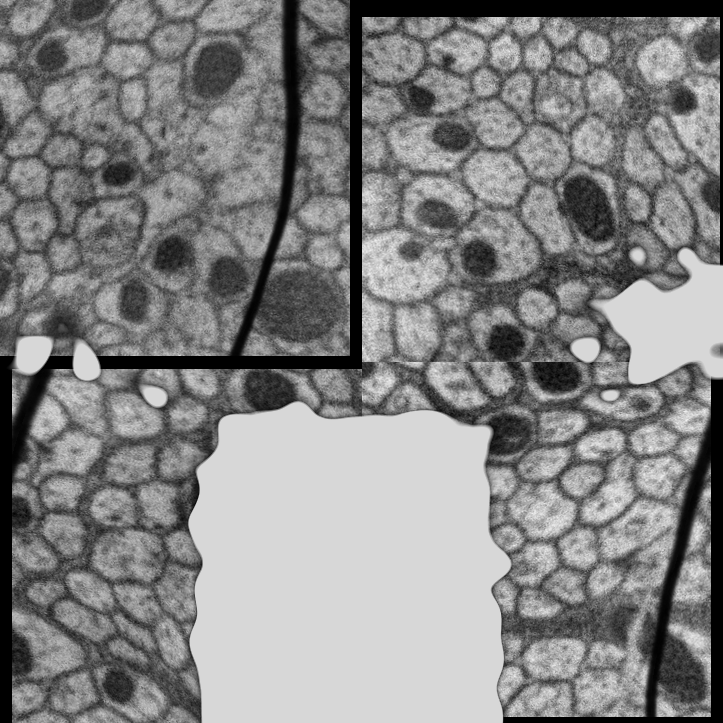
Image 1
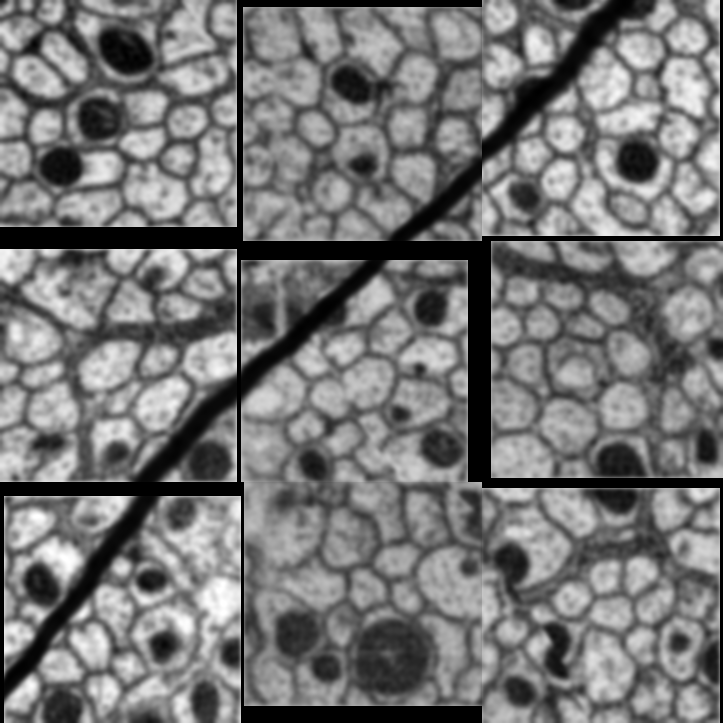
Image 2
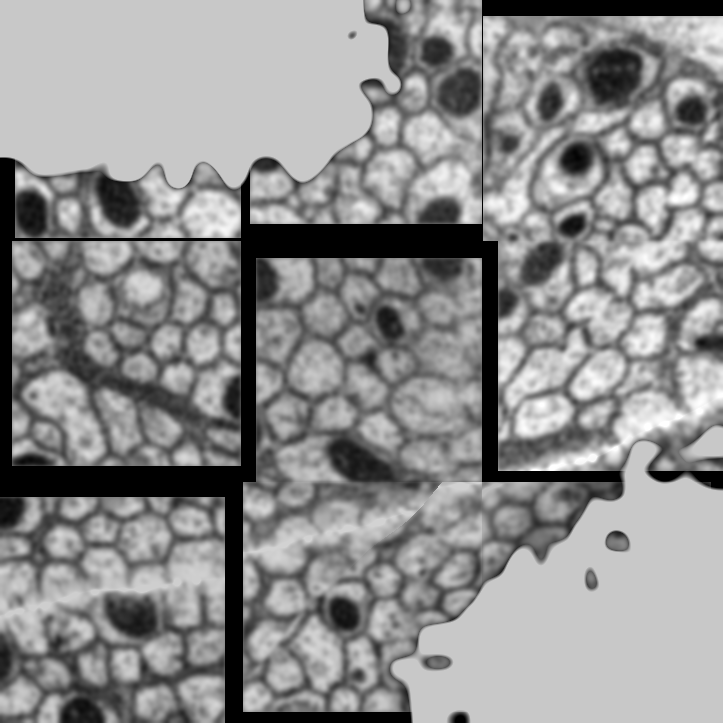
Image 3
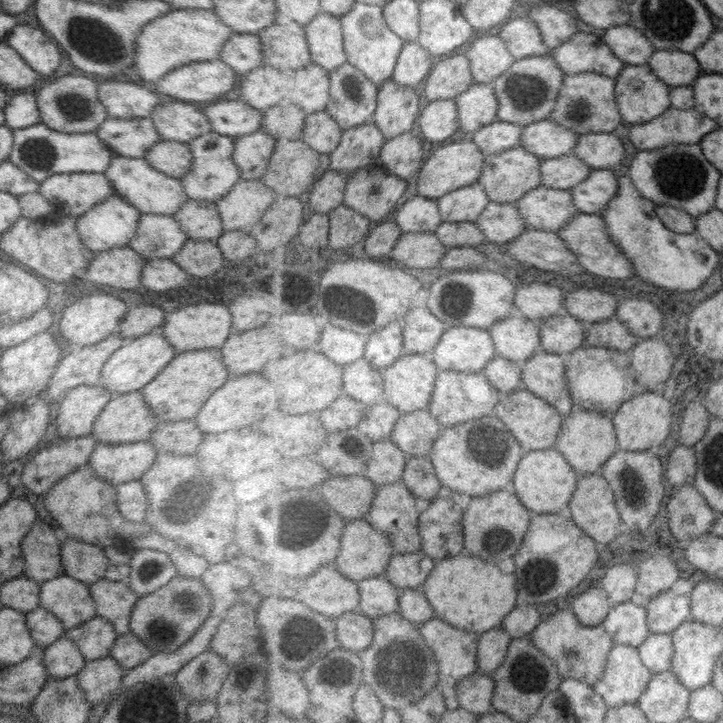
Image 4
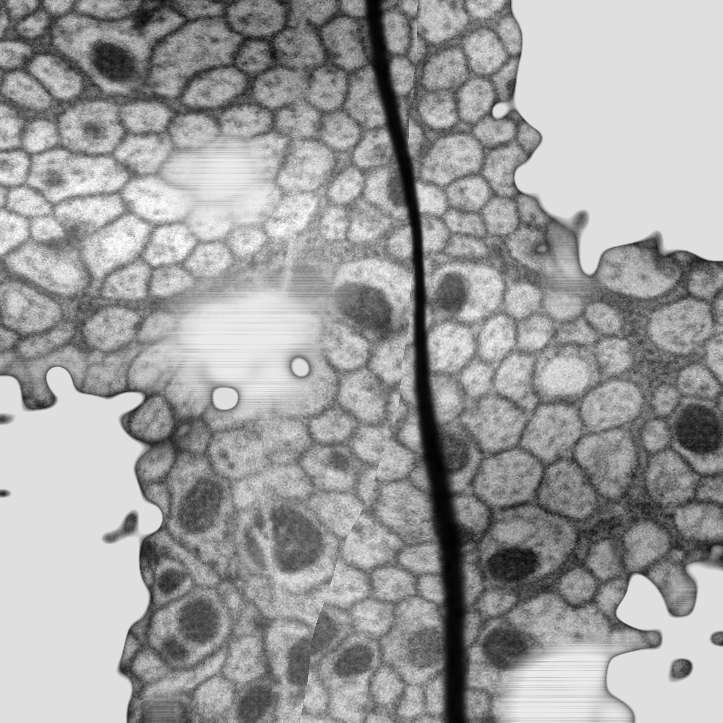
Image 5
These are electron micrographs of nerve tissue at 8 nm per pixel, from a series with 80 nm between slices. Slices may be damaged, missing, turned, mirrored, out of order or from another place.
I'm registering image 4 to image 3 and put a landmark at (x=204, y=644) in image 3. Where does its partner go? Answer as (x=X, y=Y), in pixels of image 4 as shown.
(x=451, y=81)

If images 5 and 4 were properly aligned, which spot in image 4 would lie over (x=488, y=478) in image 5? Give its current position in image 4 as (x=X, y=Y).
(x=529, y=475)

